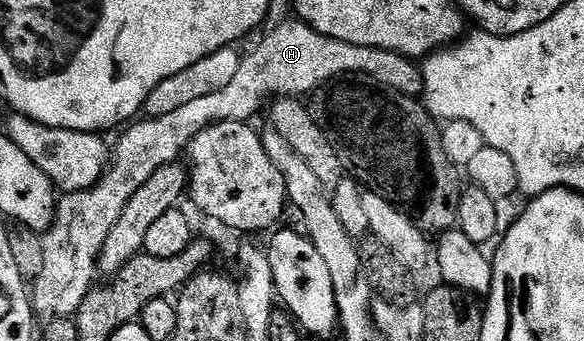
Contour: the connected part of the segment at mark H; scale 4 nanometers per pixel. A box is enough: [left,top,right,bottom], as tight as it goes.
[31,20,422,322]

